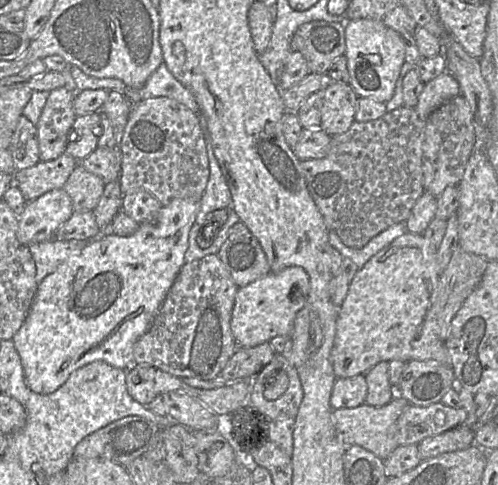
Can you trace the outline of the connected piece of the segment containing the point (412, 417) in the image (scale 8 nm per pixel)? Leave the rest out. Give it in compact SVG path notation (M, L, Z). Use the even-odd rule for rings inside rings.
M437 402L429 406L409 403L397 420L396 441L405 446L438 435L463 424L468 418L465 408L453 408Z

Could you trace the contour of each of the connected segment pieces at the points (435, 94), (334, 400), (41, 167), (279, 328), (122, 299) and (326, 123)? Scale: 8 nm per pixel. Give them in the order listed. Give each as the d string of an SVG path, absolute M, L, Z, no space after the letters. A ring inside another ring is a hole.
M445 71L425 83L414 109L421 119L426 120L439 106L459 94L458 81L448 71Z
M365 374L336 378L330 396L330 405L332 409L354 408L365 403L366 395Z
M63 153L55 160L40 161L30 168L16 171L14 183L27 202L33 201L51 190L62 189L78 164L78 160Z
M290 266L277 273L269 272L240 287L235 296L230 324L237 347L255 347L276 336L283 336L288 342L297 313L306 303L309 289L309 275L300 266Z
M174 199L168 205L161 207L155 221L140 225L137 231L130 236L122 237L110 233L104 235L102 238L94 237L93 239L80 239L89 240L90 243L78 254L69 257L65 262L60 264L54 273L46 276L41 283L38 284L36 295L27 317L21 328L12 338L15 348L21 358L26 383L33 392L38 394L50 394L55 392L67 381L75 370L94 361L104 361L107 364L120 369L128 369L135 363L134 346L136 342L151 327L176 277L185 264L185 253L188 248L189 232L196 220L199 209L200 201Z
M327 81L319 128L330 136L345 133L355 121L358 99L349 83Z

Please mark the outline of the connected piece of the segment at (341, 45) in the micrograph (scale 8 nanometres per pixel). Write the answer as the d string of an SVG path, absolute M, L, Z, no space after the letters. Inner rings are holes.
M315 20L295 32L291 48L306 60L310 74L326 75L332 63L346 50L345 23Z

